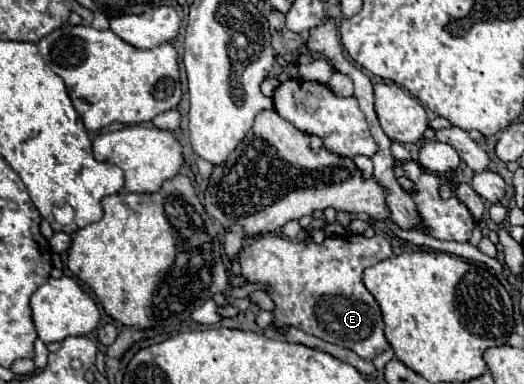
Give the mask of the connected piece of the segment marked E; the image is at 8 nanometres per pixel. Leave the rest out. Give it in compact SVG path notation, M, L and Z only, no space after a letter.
M272 233L258 235L238 253L242 275L250 283L268 283L270 297L274 301L274 331L282 333L284 325L294 325L310 335L316 335L328 343L354 351L362 359L372 359L378 353L390 349L384 337L384 321L376 299L362 283L364 269L392 257L390 243L374 235L366 239L362 235L326 237L322 245L316 243L292 243Z

